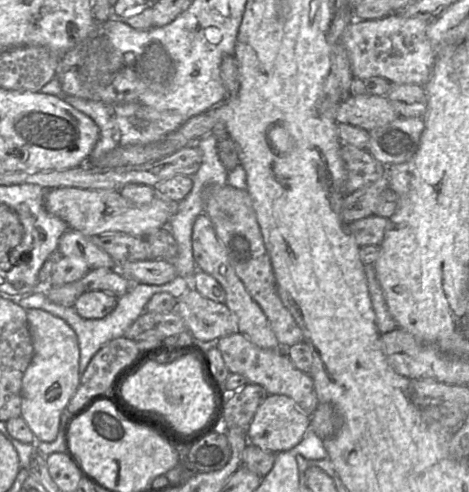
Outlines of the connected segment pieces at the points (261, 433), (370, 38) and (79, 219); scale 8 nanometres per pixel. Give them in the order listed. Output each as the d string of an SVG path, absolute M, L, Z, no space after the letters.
M281 394L268 395L247 428L248 443L273 453L288 451L301 442L310 421L311 416L303 412L292 398Z
M392 13L372 20L354 19L344 30L341 44L350 61L353 76L359 79L382 77L391 84L425 86L435 61L434 48L427 35L429 21Z
M60 187L46 191L44 206L48 213L62 219L69 229L89 237L106 232L142 236L163 228L176 212L178 202L156 195L150 203L136 205L125 199L119 190Z

